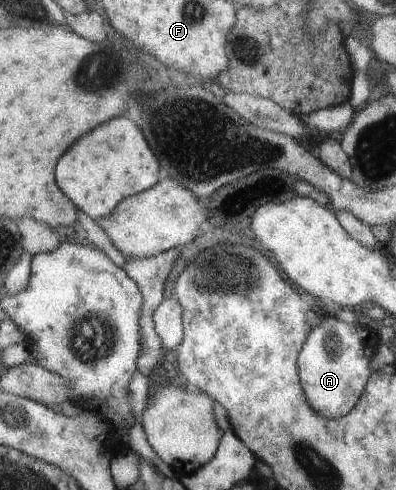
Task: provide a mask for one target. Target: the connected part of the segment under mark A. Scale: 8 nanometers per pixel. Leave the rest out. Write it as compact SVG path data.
M323 315L323 318L324 322L321 321L303 340L296 368L301 389L310 408L324 416L338 418L350 412L362 394L371 371L369 362L373 346L377 343L376 332L356 328L356 324L346 324L327 315Z

